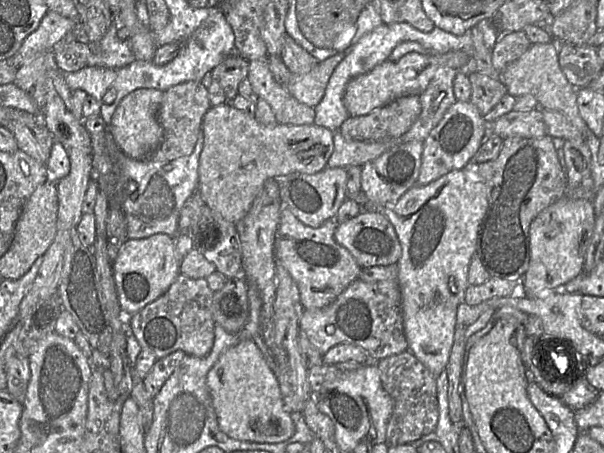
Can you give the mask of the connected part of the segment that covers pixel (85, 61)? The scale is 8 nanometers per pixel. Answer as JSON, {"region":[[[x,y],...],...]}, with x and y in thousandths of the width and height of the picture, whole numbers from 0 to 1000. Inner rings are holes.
{"region":[[[123,68],[94,93],[86,113],[96,152],[106,163],[127,159],[149,141],[152,104],[124,86]]]}

